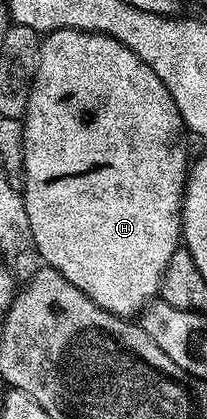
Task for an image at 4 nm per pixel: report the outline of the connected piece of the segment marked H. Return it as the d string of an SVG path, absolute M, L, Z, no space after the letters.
M56 30L47 32L41 37L38 45L38 65L32 82L32 90L28 94L26 115L21 117L22 137L24 138L24 162L22 163L22 180L20 191L22 201L28 210L28 222L32 226L34 248L42 255L41 263L48 268L55 268L76 290L84 290L96 306L108 310L123 318L134 318L155 297L158 287L162 285L162 275L168 266L168 258L179 251L182 240L182 195L186 192L188 175L188 159L186 160L186 124L180 118L180 110L176 110L176 102L152 74L152 66L148 66L128 46L116 42L116 38L106 36L102 32L81 32L80 30Z

